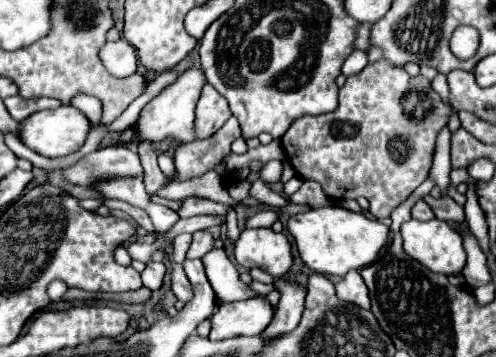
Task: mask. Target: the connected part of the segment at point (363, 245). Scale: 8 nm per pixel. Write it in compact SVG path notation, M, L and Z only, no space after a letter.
M322 206L294 214L288 220L288 230L294 236L302 262L318 274L344 276L352 268L360 270L376 262L380 250L388 244L388 226L342 206Z

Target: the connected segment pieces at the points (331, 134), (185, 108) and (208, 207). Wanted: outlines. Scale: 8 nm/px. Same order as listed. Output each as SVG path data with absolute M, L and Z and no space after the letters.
M380 58L362 72L348 76L340 88L340 106L334 112L298 118L282 136L282 146L298 176L318 182L326 196L336 200L364 196L370 202L370 212L382 220L428 178L436 152L436 136L448 124L450 114L450 106L432 90L428 78L410 76L404 68L396 68Z
M188 68L186 72L182 72L172 84L168 84L152 102L148 102L144 106L144 110L140 112L140 118L136 122L136 128L128 128L126 132L122 132L122 142L130 142L134 138L144 138L150 142L162 142L162 140L180 140L180 142L192 142L196 140L196 132L194 132L194 108L196 102L200 98L202 86L206 84L204 80L204 72L198 68Z
M186 198L182 208L178 210L180 218L190 218L190 216L202 216L202 214L212 214L212 216L226 216L232 206L218 204L206 198Z

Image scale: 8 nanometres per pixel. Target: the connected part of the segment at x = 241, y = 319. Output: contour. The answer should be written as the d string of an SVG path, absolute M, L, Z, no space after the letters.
M264 296L222 304L210 318L210 340L228 340L232 336L258 336L272 322L274 306Z

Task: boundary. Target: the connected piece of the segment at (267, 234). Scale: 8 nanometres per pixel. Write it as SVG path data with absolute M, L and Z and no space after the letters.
M272 228L244 230L236 242L234 258L248 270L260 268L280 278L292 266L292 246L284 234L276 234Z

